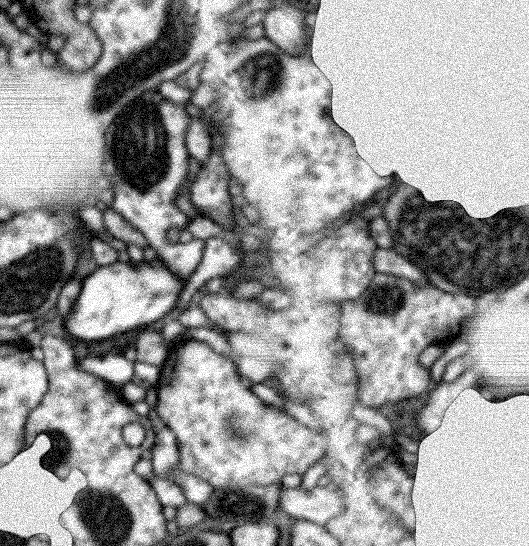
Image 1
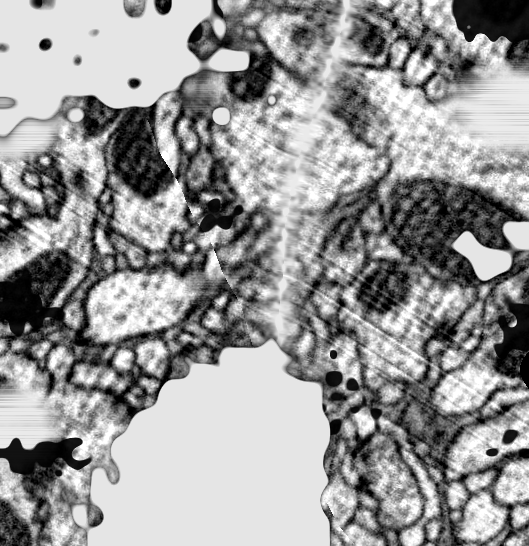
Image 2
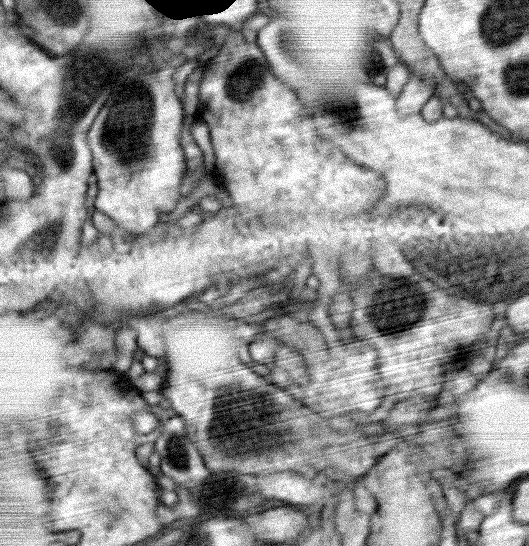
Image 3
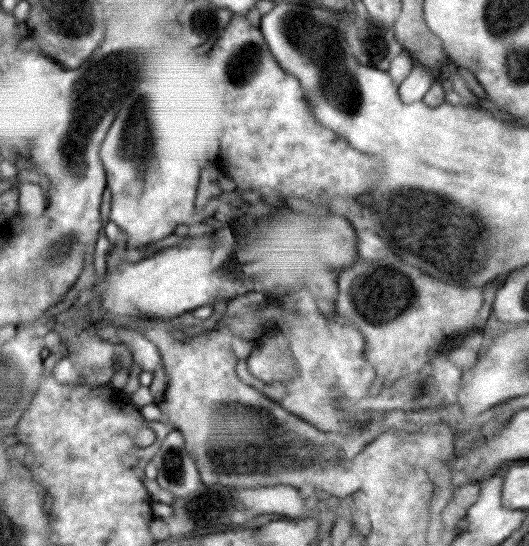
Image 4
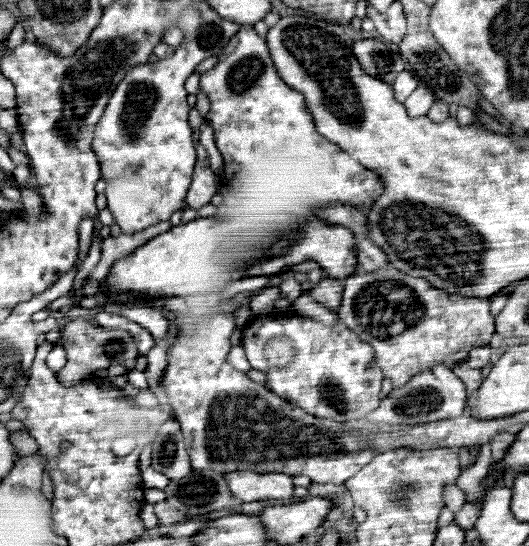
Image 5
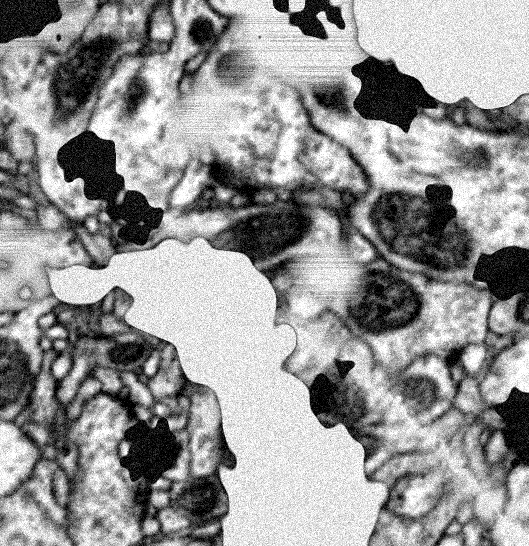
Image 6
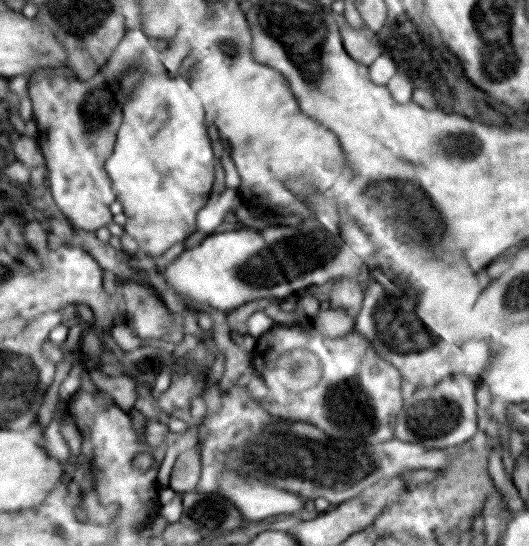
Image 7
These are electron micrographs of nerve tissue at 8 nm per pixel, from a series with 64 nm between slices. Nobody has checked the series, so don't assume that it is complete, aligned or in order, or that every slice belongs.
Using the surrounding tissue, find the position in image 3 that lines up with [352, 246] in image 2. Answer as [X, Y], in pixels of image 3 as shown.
[366, 264]

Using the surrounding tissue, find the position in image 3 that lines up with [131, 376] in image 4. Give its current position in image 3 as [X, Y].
[135, 361]

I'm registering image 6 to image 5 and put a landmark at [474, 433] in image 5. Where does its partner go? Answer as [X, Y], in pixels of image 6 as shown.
[467, 428]

